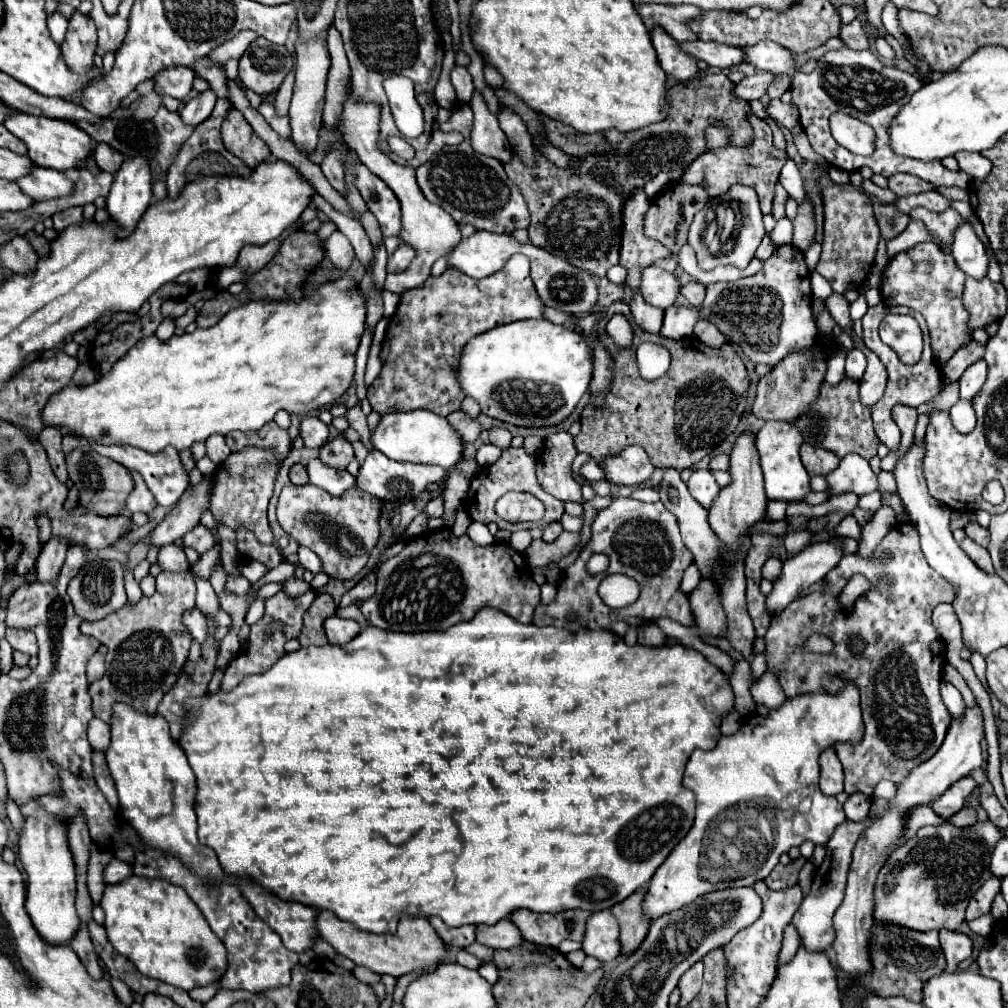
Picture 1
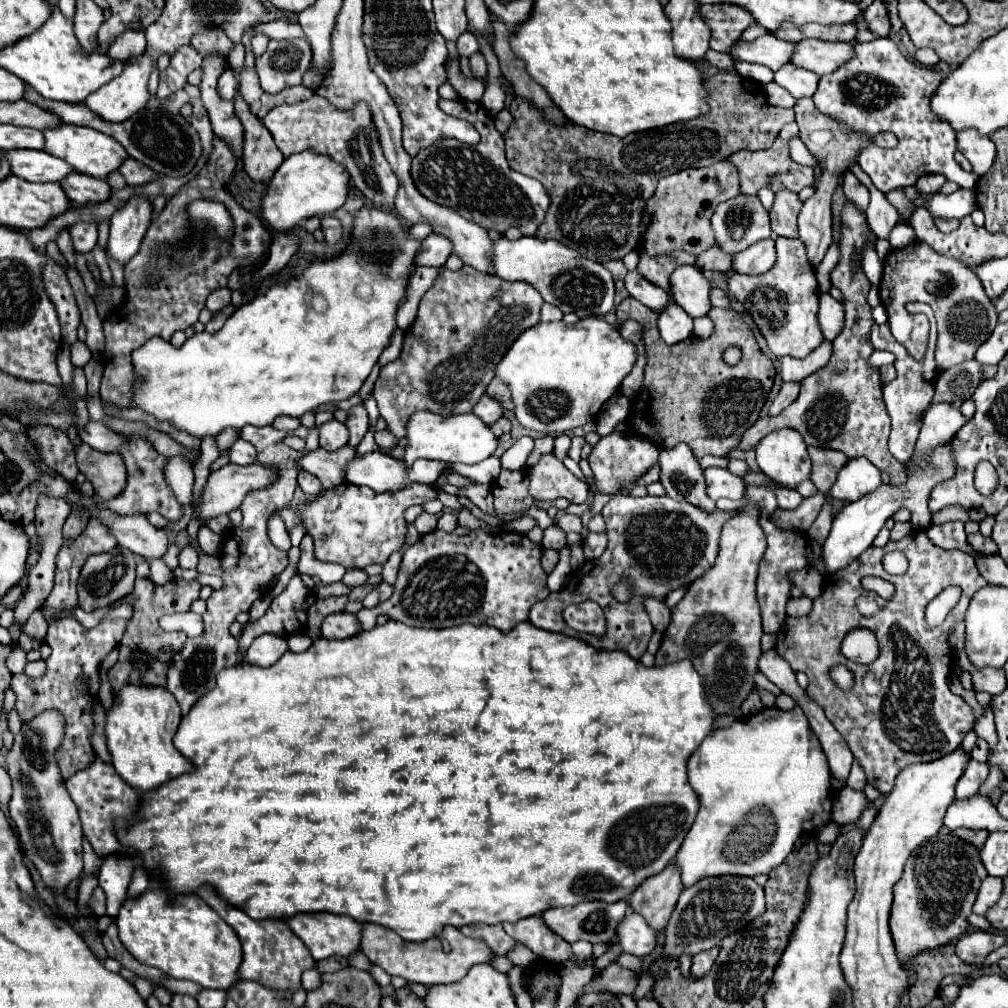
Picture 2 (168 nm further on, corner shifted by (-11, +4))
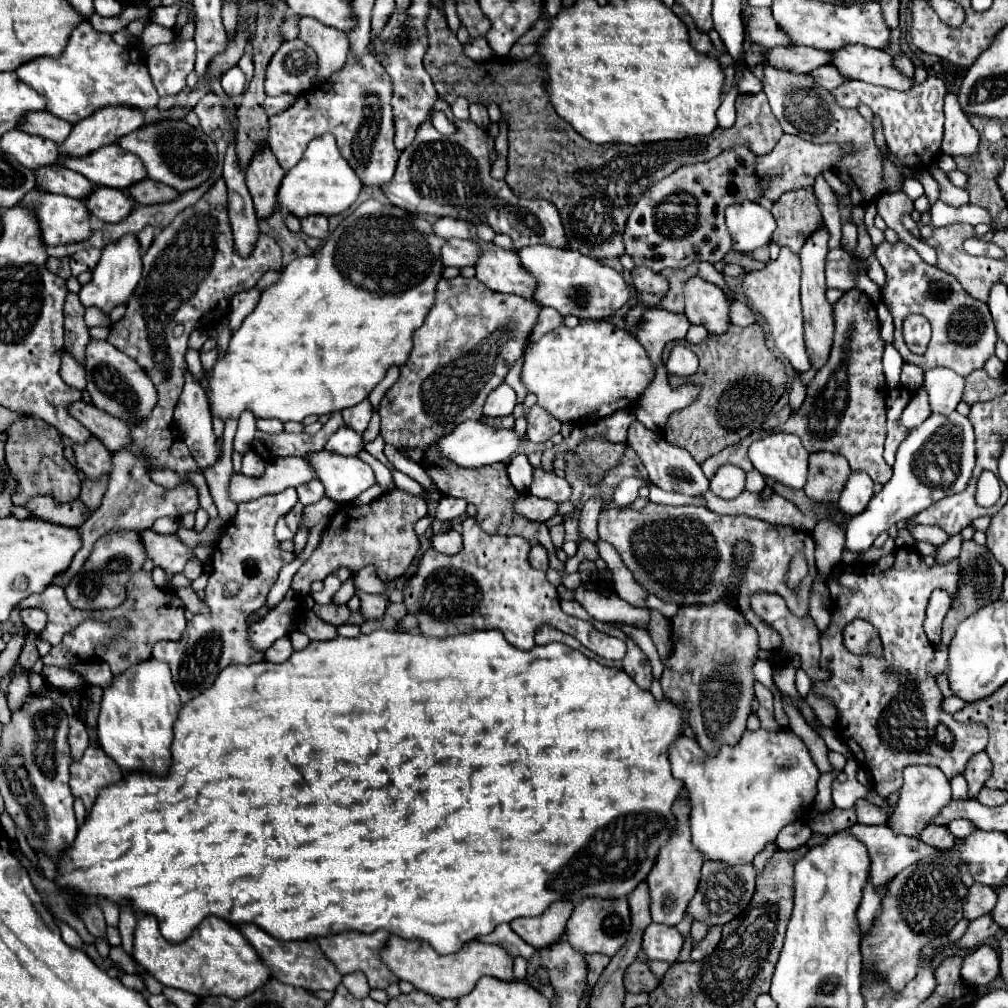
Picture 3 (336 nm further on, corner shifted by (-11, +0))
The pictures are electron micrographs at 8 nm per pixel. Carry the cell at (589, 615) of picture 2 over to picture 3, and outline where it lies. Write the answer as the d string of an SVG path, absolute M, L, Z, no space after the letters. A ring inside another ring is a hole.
M467 516L463 522L463 548L453 556L429 548L421 556L415 574L405 582L403 604L407 606L407 614L417 616L417 630L423 636L445 638L497 628L505 634L509 644L521 650L531 650L535 646L535 630L543 624L551 624L575 636L583 646L607 660L623 658L623 640L599 632L587 620L571 618L561 612L555 586L547 582L543 570L529 564L529 550L531 544L525 538L483 534L475 520Z

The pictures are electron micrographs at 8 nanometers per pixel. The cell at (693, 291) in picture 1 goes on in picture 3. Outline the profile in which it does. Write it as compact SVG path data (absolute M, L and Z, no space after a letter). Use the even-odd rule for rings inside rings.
M729 298L729 318L731 318L731 324L737 324L737 326L749 326L757 322L757 316L753 314L753 310L733 298Z

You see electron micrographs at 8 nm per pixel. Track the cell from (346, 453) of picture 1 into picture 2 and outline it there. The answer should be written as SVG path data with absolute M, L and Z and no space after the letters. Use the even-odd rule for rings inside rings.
M357 404L353 408L349 408L349 418L347 418L347 428L349 428L349 446L357 446L361 442L361 438L365 436L365 432L369 430L369 420L367 420L367 410L363 404Z

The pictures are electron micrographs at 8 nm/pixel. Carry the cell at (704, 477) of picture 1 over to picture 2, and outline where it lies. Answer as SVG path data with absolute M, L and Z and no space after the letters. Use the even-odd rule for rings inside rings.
M707 468L705 480L707 480L707 492L713 500L719 498L741 500L745 494L745 480L731 474L727 468Z

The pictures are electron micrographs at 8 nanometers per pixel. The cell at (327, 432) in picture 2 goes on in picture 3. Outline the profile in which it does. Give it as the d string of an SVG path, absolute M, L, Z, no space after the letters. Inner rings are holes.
M347 426L333 432L331 438L325 444L327 452L343 454L343 456L355 456L359 452L359 448L363 448L363 438L355 430L351 430Z

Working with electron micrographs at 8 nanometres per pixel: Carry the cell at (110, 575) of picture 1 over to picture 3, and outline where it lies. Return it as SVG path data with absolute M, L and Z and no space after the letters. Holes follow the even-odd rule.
M123 532L123 534L105 534L95 542L95 548L81 572L77 572L71 580L71 586L65 588L67 598L73 608L79 610L101 610L115 608L125 600L125 586L133 572L139 572L143 562L147 560L143 552L143 544L139 540L139 532Z

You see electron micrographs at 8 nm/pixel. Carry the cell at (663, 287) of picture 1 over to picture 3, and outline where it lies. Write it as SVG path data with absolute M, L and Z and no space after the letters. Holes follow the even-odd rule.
M693 276L685 282L685 316L691 324L705 326L711 334L723 334L729 326L727 316L727 296L725 292L699 278Z

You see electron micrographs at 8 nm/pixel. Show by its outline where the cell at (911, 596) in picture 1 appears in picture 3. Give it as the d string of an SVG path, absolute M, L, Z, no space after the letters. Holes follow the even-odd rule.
M895 548L891 554L887 554L875 564L863 564L863 562L839 564L831 572L831 582L827 578L833 609L829 628L821 632L819 666L829 676L827 680L813 682L813 692L835 706L837 710L835 730L839 732L839 736L843 736L845 744L849 746L849 750L853 752L861 768L871 774L871 780L873 780L871 784L881 798L901 788L901 772L905 766L918 764L937 766L945 772L947 778L953 778L955 774L965 770L965 764L973 754L985 750L987 746L987 738L989 738L987 728L979 722L963 724L955 720L953 714L947 714L941 708L943 694L937 686L937 680L935 676L927 674L927 664L933 662L935 658L935 648L923 630L929 596L935 588L943 588L949 592L951 598L955 598L959 592L959 580L961 580L961 570L959 570L957 558L945 564L935 562L933 566L927 566L915 548ZM855 618L863 618L879 630L879 638L883 646L881 656L857 656L857 654L851 654L847 648L843 648L843 628ZM939 724L945 724L953 732L953 744L949 748L939 744L935 738L935 730Z

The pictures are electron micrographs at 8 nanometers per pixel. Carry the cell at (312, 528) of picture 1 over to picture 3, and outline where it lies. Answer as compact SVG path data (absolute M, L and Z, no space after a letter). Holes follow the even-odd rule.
M399 488L381 494L369 504L345 504L345 512L335 514L329 524L329 530L333 534L331 538L345 536L345 540L321 540L311 558L295 574L293 590L305 596L309 594L309 586L313 580L325 580L327 574L341 566L349 568L351 572L357 572L365 566L375 566L377 576L381 580L395 580L403 576L419 550L419 540L413 530L413 524L425 514L427 500L423 496L413 496Z

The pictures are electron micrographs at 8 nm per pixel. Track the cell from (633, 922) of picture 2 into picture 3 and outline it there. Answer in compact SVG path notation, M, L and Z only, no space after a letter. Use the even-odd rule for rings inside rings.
M649 924L643 932L641 950L647 954L649 960L667 960L675 962L679 958L683 946L681 934L665 924Z

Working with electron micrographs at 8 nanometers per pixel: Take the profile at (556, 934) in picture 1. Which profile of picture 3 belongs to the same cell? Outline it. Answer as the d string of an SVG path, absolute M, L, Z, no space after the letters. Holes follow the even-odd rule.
M583 900L579 906L573 908L565 926L567 940L577 952L583 954L601 952L607 956L613 956L625 944L627 930L629 930L627 900Z

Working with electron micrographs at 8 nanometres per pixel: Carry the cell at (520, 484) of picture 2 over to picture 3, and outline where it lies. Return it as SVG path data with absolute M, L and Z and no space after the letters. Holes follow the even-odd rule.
M521 492L515 500L513 500L513 510L533 522L545 522L549 520L551 516L557 514L557 504L551 502L551 500L545 500L545 498L537 498L537 496L531 496L529 492Z

